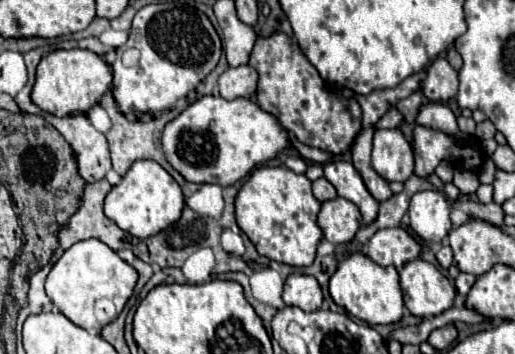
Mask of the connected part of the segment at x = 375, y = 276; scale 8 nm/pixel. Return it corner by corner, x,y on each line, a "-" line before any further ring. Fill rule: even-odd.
354,252
338,264
336,272
330,276
328,290
338,306
346,308
350,316
364,320
368,324
392,324
402,318
404,302
396,268
394,266
384,268
370,260
368,256
364,256
362,252

